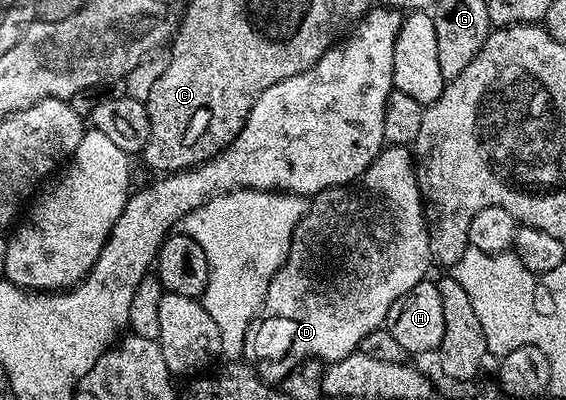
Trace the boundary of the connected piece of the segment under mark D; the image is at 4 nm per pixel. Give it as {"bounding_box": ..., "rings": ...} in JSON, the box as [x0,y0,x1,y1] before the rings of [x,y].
{"bounding_box":[244,145,432,383],"rings":[[[386,145],[376,160],[366,168],[360,181],[361,184],[366,184],[366,197],[350,198],[351,190],[339,187],[326,189],[313,198],[312,204],[307,208],[302,221],[296,227],[294,241],[290,245],[290,254],[286,257],[285,263],[276,271],[272,283],[268,283],[266,298],[262,300],[260,320],[247,333],[244,350],[245,356],[247,358],[250,356],[249,360],[256,366],[258,376],[267,383],[281,383],[303,361],[317,359],[323,363],[329,363],[359,352],[364,335],[385,326],[388,307],[392,307],[392,303],[396,303],[396,299],[400,299],[404,291],[409,291],[411,287],[416,287],[416,283],[427,280],[429,273],[426,272],[429,271],[430,265],[432,266],[430,236],[426,230],[426,210],[422,207],[422,196],[418,190],[418,176],[414,173],[413,152],[404,145]]]}

